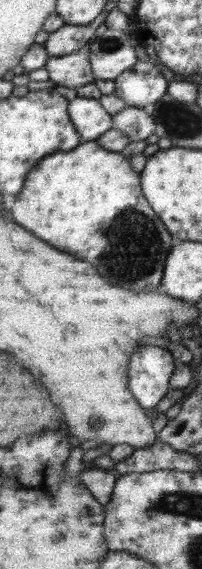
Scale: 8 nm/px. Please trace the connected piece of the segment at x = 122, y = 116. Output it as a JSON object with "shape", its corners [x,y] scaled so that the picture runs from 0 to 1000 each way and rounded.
{"shape":[[[649,185],[569,199],[564,227],[599,228],[644,250],[688,250],[723,246],[767,232],[767,207],[743,199],[738,192],[708,192]]]}

